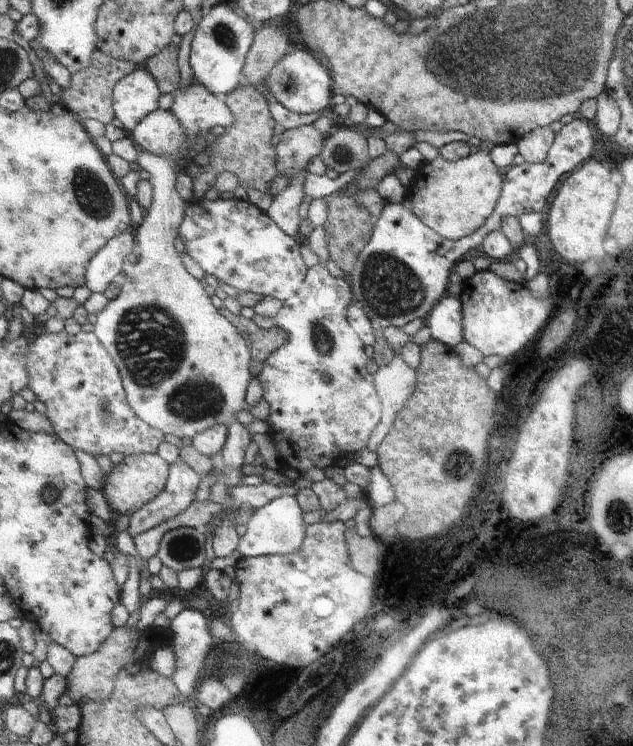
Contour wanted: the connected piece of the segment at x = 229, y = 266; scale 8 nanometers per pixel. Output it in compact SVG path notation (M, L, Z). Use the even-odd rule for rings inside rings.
M218 198L216 201L211 201L207 199L201 200L193 200L186 202L186 217L183 220L183 224L181 225L181 238L184 242L186 252L188 255L197 262L197 264L204 270L207 274L213 274L218 280L221 282L225 282L225 284L229 284L229 286L236 288L238 292L251 292L259 295L265 296L273 296L273 298L279 298L285 302L289 300L291 297L294 297L301 288L303 281L306 280L307 273L310 272L303 255L301 254L300 244L292 238L288 234L285 234L279 225L263 210L260 210L252 204L248 200L241 199L226 199L222 200Z

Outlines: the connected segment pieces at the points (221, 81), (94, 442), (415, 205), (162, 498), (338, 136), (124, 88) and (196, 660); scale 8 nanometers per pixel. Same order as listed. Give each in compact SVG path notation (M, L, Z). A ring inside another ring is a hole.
M229 2L218 4L204 15L194 33L190 49L190 66L195 80L220 97L231 94L243 84L247 55L255 44L254 21L240 13Z
M42 330L36 335L35 340L31 342L31 354L27 354L27 370L30 371L31 378L29 388L46 407L44 415L49 418L56 435L63 442L74 450L83 450L95 458L108 457L111 454L123 454L125 457L135 454L157 454L159 446L165 442L165 433L135 414L134 407L127 398L121 372L106 346L103 346L94 332L81 331L81 334L72 335L66 330L60 333Z
M482 141L478 146L477 152L469 153L469 156L458 161L449 161L440 154L433 162L425 162L416 182L409 187L409 206L443 238L459 240L461 236L473 234L493 213L495 202L501 196L501 176L489 158L491 145Z
M181 458L170 464L166 489L153 502L132 514L128 534L134 538L183 514L191 502L197 499L197 491L203 486L203 479Z
M338 125L327 136L321 159L338 174L361 170L371 160L366 139L354 128Z
M145 66L118 82L114 90L114 110L126 132L131 132L149 114L160 109L161 94L159 82Z
M183 609L171 622L173 642L171 646L175 654L175 670L171 676L179 690L194 701L199 675L205 670L205 659L214 652L216 640L209 632L210 617L205 610Z

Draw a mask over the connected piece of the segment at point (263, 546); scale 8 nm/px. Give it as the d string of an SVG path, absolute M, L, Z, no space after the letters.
M282 496L257 509L255 516L246 525L246 533L240 538L236 558L243 557L269 557L272 555L289 556L299 553L306 536L306 528L303 520L303 510L295 496Z

